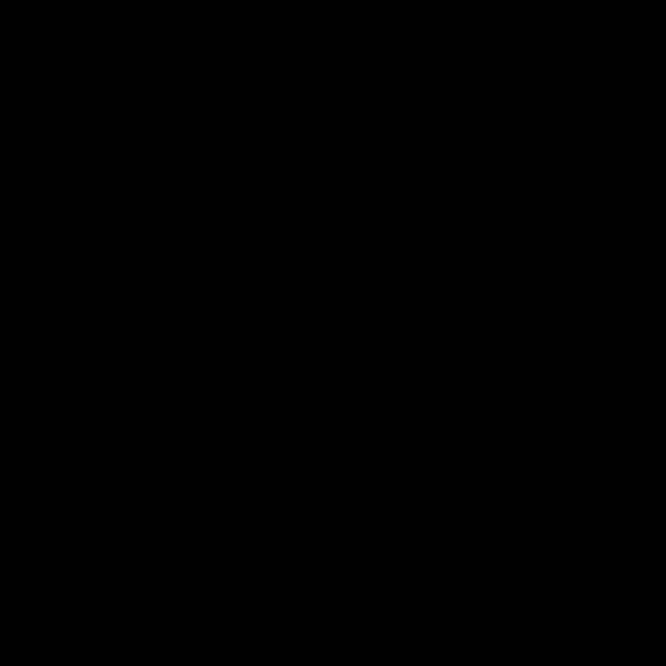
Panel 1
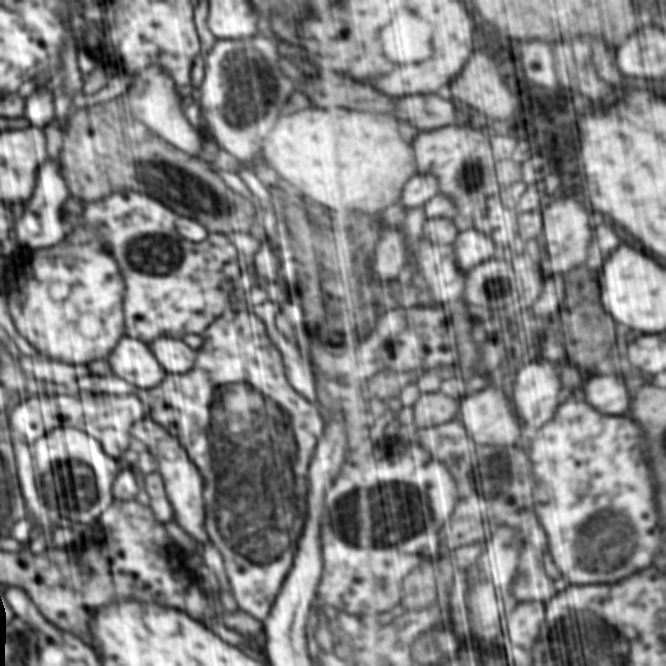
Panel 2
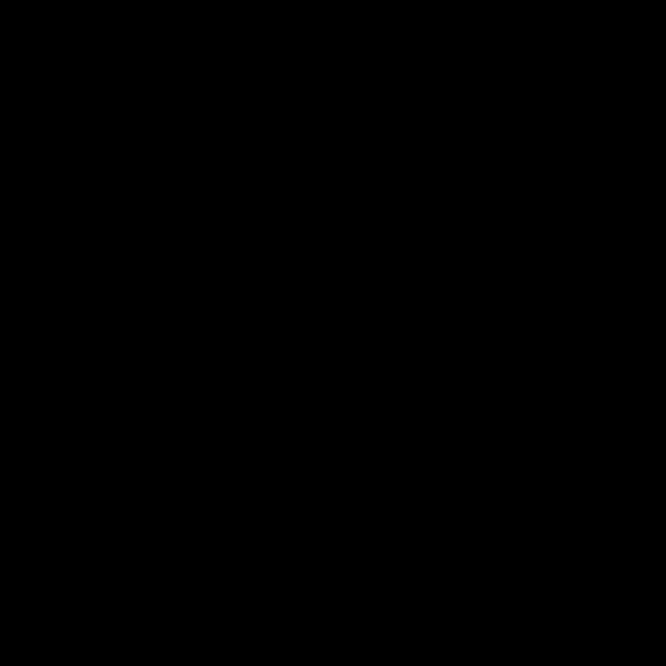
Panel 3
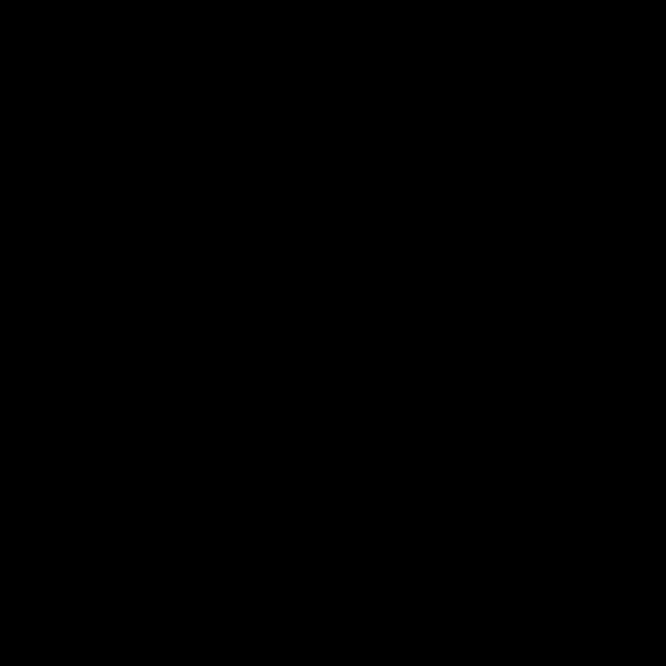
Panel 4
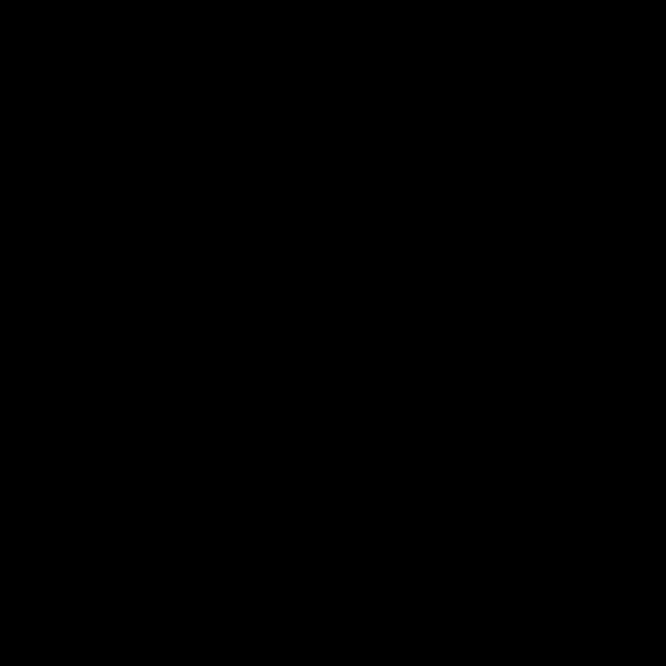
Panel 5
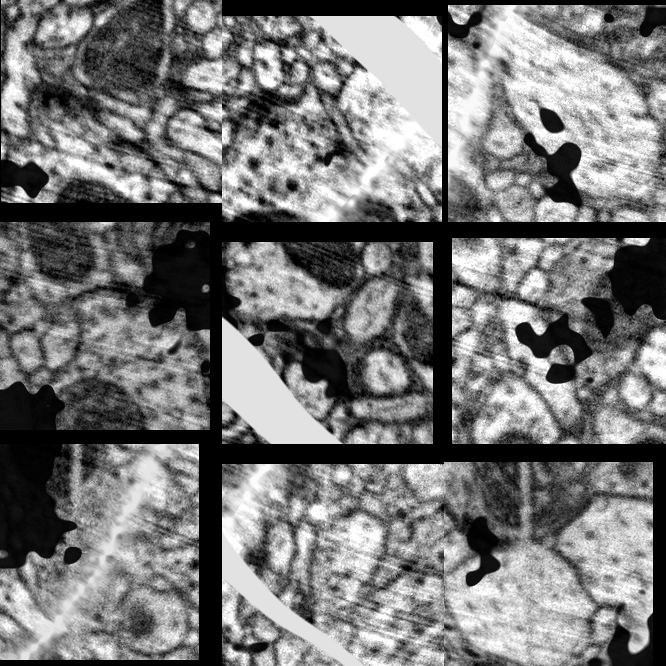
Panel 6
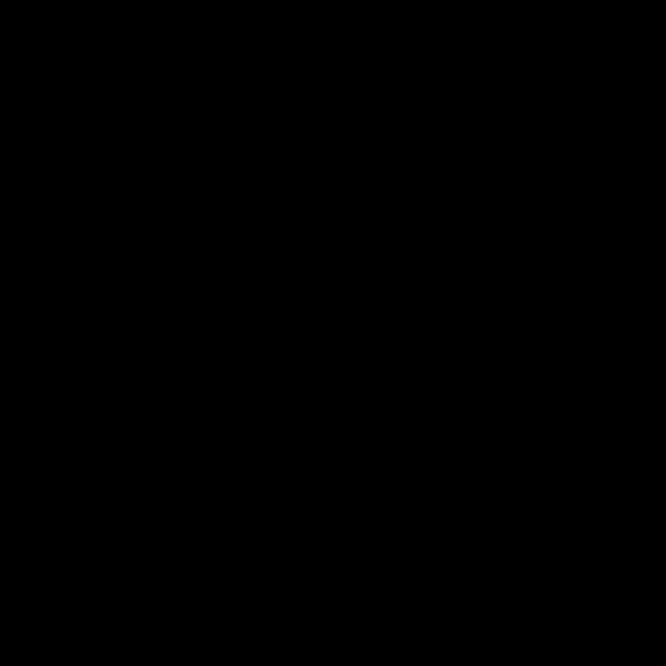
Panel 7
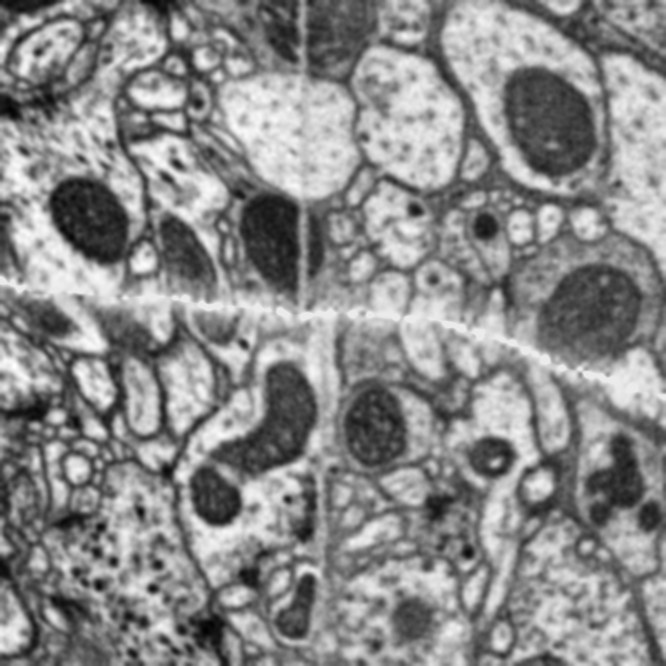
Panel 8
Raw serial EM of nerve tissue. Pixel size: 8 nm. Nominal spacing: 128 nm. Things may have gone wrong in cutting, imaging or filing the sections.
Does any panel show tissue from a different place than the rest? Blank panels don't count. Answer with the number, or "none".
none

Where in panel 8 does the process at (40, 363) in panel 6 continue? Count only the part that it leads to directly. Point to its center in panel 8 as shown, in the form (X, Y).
(475, 590)

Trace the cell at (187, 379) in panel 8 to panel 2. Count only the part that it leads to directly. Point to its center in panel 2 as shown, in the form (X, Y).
(183, 481)

